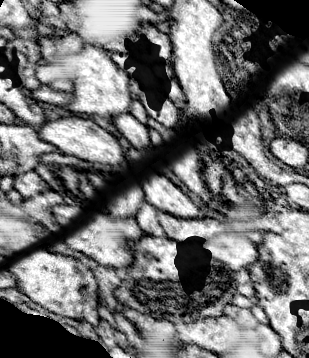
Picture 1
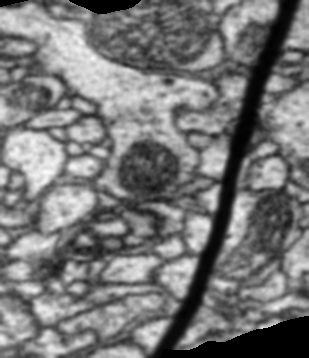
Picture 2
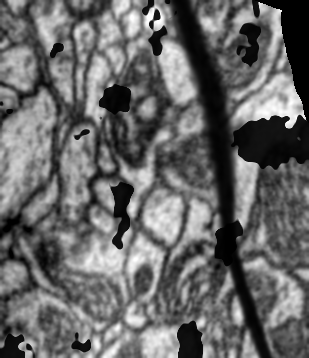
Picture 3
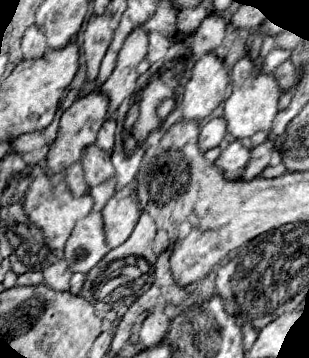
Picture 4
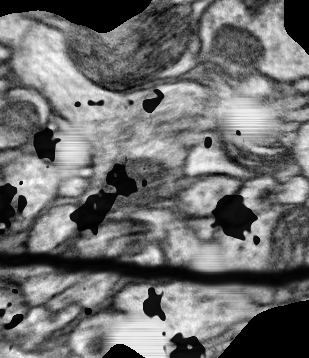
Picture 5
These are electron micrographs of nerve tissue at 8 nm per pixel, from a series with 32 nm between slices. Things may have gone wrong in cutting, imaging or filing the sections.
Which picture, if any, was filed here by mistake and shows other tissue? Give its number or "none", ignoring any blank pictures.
none

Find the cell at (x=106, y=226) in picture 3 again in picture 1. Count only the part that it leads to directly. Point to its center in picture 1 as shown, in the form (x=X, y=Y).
(x=131, y=230)

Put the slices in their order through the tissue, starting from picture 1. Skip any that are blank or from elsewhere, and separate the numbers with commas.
1, 2, 5, 4, 3

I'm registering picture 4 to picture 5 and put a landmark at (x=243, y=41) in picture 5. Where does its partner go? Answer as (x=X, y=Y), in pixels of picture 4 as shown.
(x=196, y=356)

